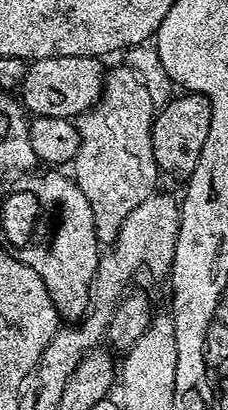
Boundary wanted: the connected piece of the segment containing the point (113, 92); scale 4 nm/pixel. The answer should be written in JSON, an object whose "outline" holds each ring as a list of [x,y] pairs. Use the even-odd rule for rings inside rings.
{"outline":[[[114,67],[106,71],[106,84],[102,87],[102,97],[82,115],[77,116],[78,132],[82,140],[72,164],[72,178],[78,188],[88,197],[92,205],[92,217],[96,225],[96,237],[99,244],[109,245],[120,233],[128,213],[136,209],[148,196],[155,194],[154,187],[160,180],[156,157],[152,153],[152,129],[156,114],[154,99],[142,79],[130,67]]]}

